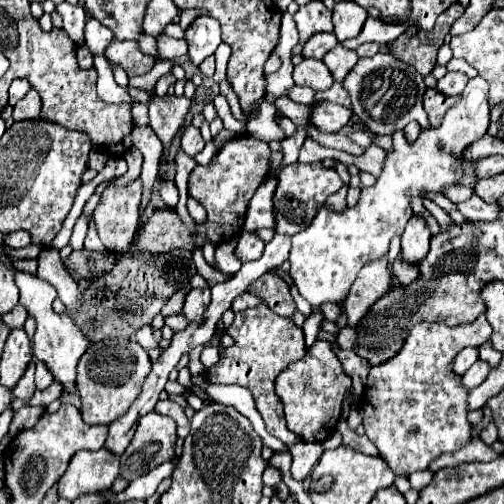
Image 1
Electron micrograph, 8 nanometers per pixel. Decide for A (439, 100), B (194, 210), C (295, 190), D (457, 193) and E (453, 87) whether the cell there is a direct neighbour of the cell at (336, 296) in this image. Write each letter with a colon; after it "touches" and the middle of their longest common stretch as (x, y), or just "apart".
A: touches (444, 113)
B: apart
C: touches (310, 223)
D: touches (449, 185)
E: touches (464, 87)

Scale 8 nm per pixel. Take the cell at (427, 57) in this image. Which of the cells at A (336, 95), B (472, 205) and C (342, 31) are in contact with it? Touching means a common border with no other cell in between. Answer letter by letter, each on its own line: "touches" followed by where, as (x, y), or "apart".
A: apart
B: apart
C: apart

